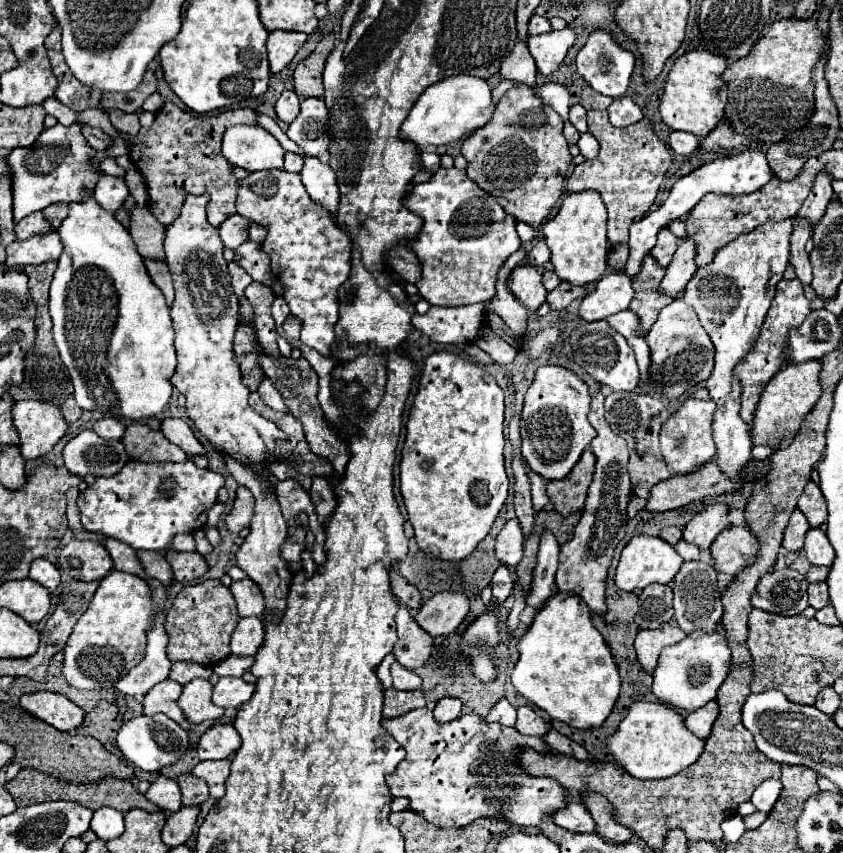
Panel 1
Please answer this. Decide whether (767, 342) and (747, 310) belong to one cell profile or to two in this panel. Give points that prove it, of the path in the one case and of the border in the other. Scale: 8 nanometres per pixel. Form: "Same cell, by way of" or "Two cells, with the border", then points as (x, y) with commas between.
Two cells, with the border (743, 418), (740, 416), (743, 388), (734, 370), (754, 347), (760, 335), (766, 314), (774, 299), (776, 286), (783, 279)

